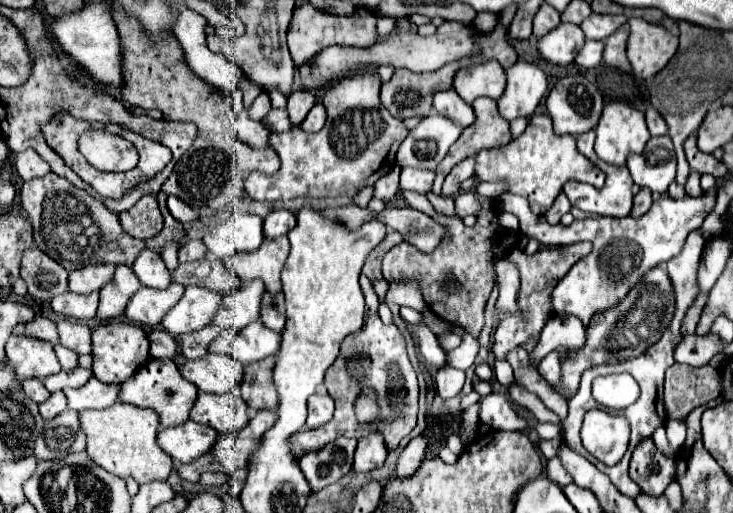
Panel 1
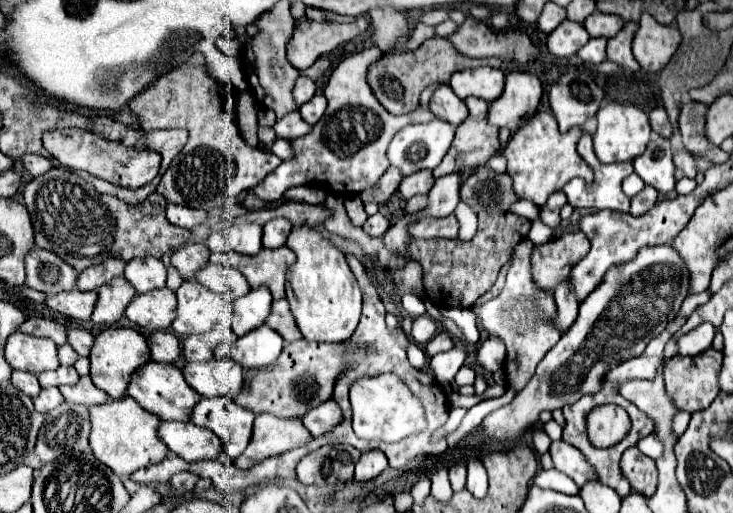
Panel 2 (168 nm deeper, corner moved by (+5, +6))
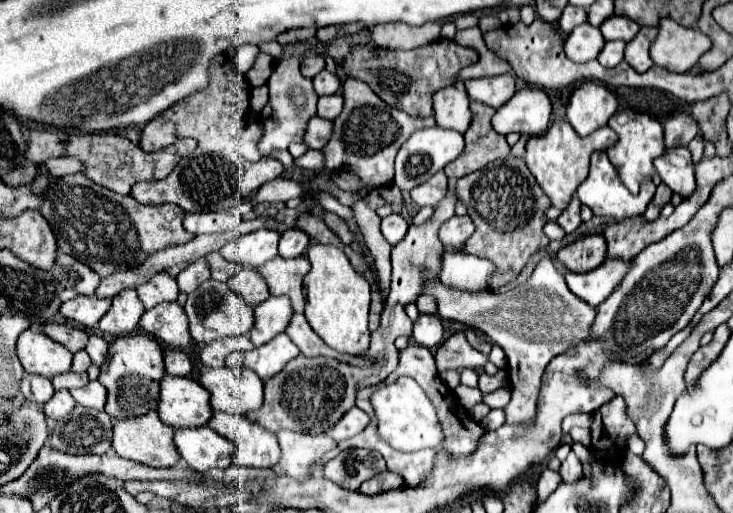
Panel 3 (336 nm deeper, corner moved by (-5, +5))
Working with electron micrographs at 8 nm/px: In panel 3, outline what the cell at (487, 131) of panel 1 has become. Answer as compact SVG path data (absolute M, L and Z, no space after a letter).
M471 101L473 121L465 131L465 149L455 163L445 167L445 175L449 179L465 177L477 169L483 169L487 163L497 159L507 159L509 145L503 135L499 135L491 127L491 117L495 109L487 107L485 103Z

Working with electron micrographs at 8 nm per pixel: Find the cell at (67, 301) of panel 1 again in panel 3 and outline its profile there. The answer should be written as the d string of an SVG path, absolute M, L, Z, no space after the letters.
M79 295L77 299L63 303L59 313L65 319L73 319L85 327L95 327L97 321L101 319L101 315L105 315L109 307L111 307L111 299L99 299L95 295L91 295L91 297Z

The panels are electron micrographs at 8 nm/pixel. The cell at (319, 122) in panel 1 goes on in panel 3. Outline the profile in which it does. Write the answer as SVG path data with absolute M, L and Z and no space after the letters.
M335 93L335 95L327 95L327 97L319 97L319 103L317 103L317 115L321 119L329 119L333 121L343 109L343 97L341 93Z

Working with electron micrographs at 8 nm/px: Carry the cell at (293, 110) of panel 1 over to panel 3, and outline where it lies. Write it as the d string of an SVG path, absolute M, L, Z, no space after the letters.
M323 71L323 73L319 73L319 75L313 77L313 87L315 87L315 93L319 97L337 93L339 91L339 85L341 85L339 77L333 75L333 73L329 73L329 71Z

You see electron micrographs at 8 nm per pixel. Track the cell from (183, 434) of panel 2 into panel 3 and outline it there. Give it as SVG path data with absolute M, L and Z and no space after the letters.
M205 425L175 429L173 441L187 465L199 473L213 467L225 469L233 463L235 445Z

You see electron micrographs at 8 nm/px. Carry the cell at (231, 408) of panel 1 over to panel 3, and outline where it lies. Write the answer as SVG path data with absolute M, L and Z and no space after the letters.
M215 411L207 427L235 443L235 465L263 469L279 461L279 443L275 435L247 417Z

